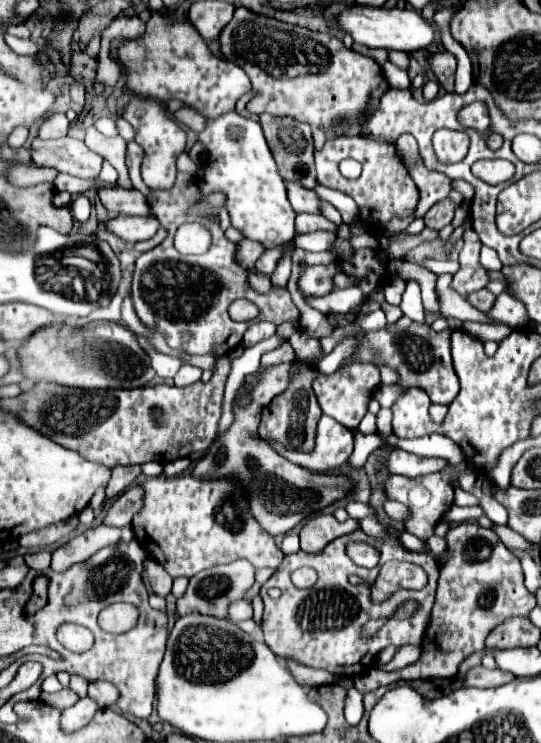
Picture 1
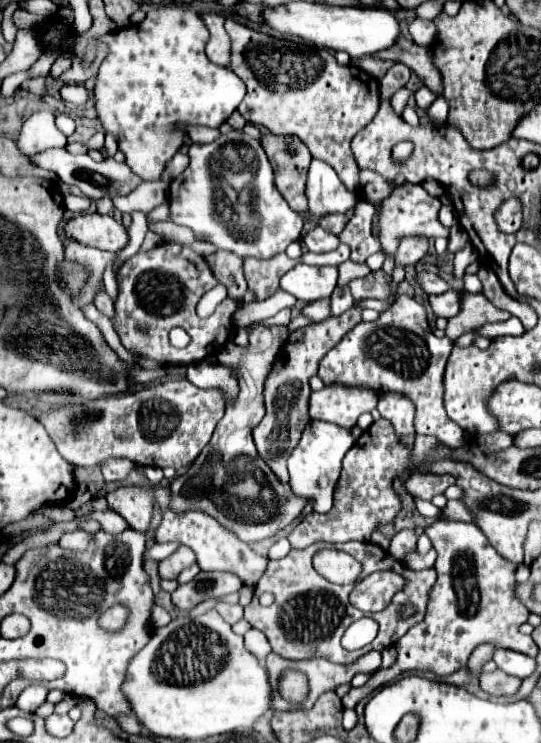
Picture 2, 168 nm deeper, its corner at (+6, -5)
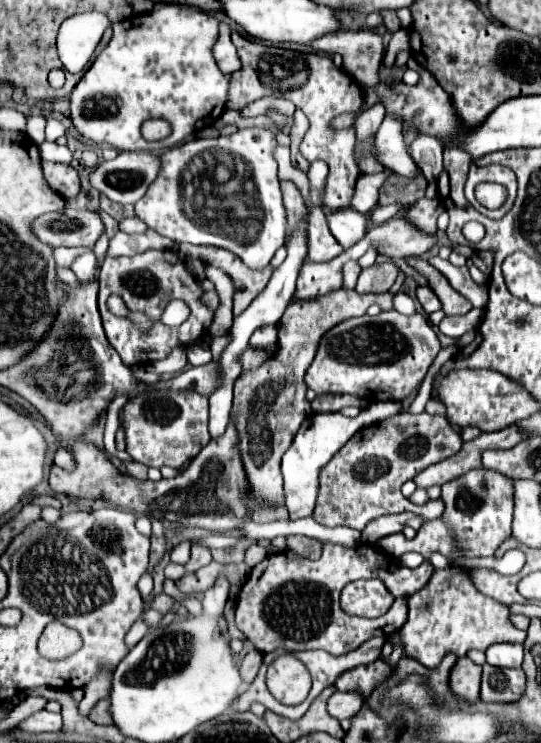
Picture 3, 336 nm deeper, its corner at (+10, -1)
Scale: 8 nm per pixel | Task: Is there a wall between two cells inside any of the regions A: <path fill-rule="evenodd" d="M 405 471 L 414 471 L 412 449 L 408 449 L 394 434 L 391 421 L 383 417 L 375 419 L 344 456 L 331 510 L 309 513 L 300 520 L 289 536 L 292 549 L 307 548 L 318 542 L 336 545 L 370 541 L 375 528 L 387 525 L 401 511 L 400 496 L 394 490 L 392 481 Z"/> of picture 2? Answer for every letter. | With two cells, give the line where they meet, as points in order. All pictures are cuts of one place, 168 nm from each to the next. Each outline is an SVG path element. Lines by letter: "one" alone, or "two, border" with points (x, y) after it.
A: one

